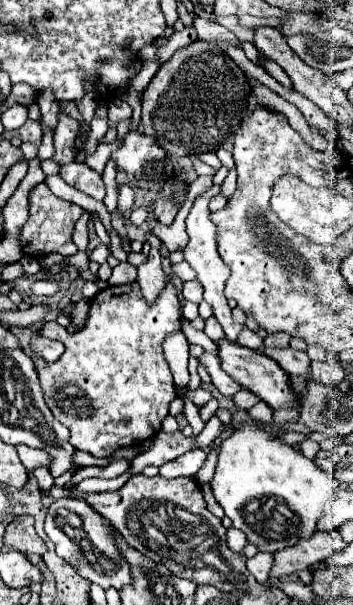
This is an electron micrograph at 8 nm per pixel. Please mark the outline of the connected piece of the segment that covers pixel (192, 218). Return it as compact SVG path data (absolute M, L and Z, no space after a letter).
M209 186L205 188L203 194L199 194L191 206L191 212L187 216L187 234L189 234L189 242L187 242L187 248L185 248L185 260L191 264L191 268L197 272L197 280L203 284L205 288L205 300L211 304L213 308L213 314L217 318L217 322L221 324L225 336L229 342L237 342L241 330L245 328L243 324L237 324L231 316L231 308L227 304L227 298L223 294L223 288L225 288L225 280L229 278L229 266L223 262L223 258L219 256L217 252L217 226L213 224L211 220L211 212L209 212L209 200L213 196L219 194L219 186Z

